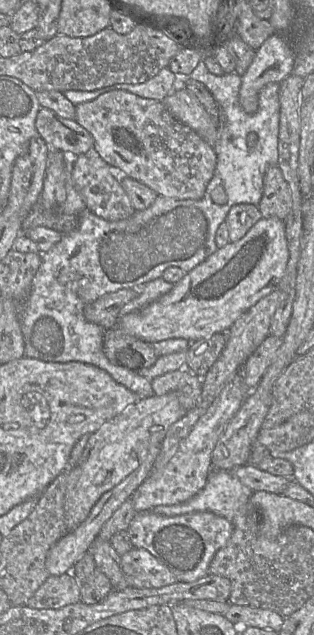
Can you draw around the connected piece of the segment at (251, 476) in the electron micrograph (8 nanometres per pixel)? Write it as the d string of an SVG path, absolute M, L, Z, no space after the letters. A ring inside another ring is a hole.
M247 463L231 471L242 484L250 488L253 492L267 491L275 494L282 494L287 485L294 480L283 476L272 475L258 469L255 465Z

